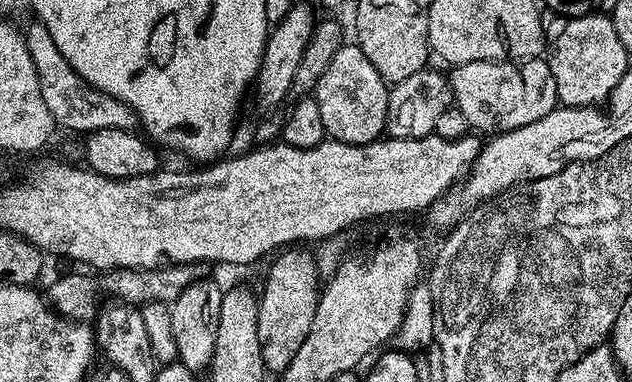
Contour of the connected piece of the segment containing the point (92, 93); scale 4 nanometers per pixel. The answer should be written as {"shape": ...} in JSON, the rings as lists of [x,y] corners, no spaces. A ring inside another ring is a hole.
{"shape":[[[39,19],[33,20],[33,25],[23,30],[23,35],[26,47],[30,51],[30,59],[34,59],[34,71],[38,71],[42,99],[61,130],[64,128],[72,133],[87,135],[103,129],[137,128],[136,112],[126,107],[126,103],[86,83],[86,79],[82,79],[82,75],[78,75],[78,71],[74,71],[74,67],[70,67],[70,63],[60,54],[54,39],[50,39],[50,31],[46,31]]]}

